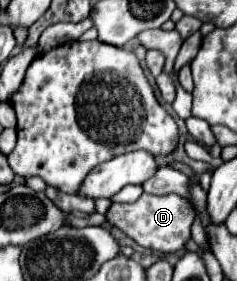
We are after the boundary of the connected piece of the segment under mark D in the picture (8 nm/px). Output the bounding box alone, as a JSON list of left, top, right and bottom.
[106,193,194,253]

